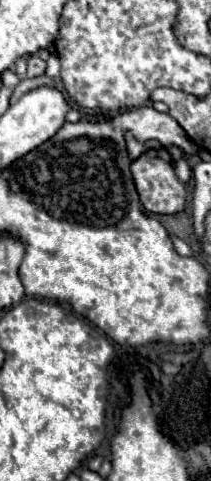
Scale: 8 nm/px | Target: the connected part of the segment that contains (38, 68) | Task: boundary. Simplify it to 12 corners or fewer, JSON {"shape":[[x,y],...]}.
{"shape":[[39,55],[27,57],[27,77],[45,73],[45,61]]}

